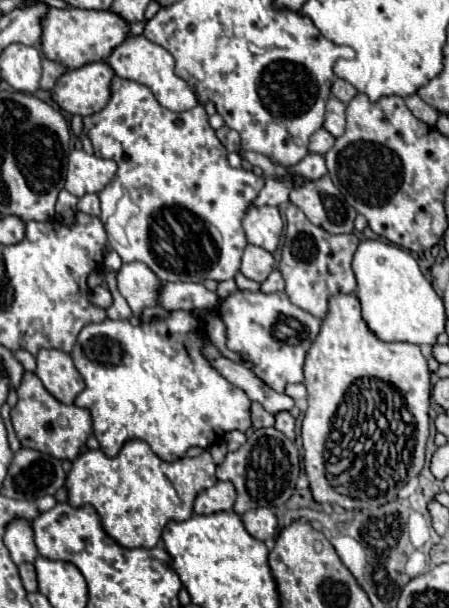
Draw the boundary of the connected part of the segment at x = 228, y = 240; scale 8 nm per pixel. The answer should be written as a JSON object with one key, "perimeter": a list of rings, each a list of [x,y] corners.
{"perimeter":[[[113,76],[111,80],[111,98],[107,106],[83,118],[85,134],[93,142],[95,156],[113,158],[119,166],[111,184],[107,184],[101,198],[101,220],[105,222],[113,210],[123,190],[129,192],[131,200],[137,204],[139,214],[131,216],[125,226],[127,244],[111,240],[111,248],[121,256],[123,262],[143,262],[155,276],[163,282],[205,282],[205,280],[231,280],[239,272],[241,256],[247,246],[245,232],[241,228],[241,218],[251,202],[261,192],[265,180],[247,172],[243,168],[231,168],[227,162],[227,150],[217,140],[215,130],[207,122],[207,112],[199,104],[187,112],[171,112],[163,108],[153,92],[139,82]]]}

